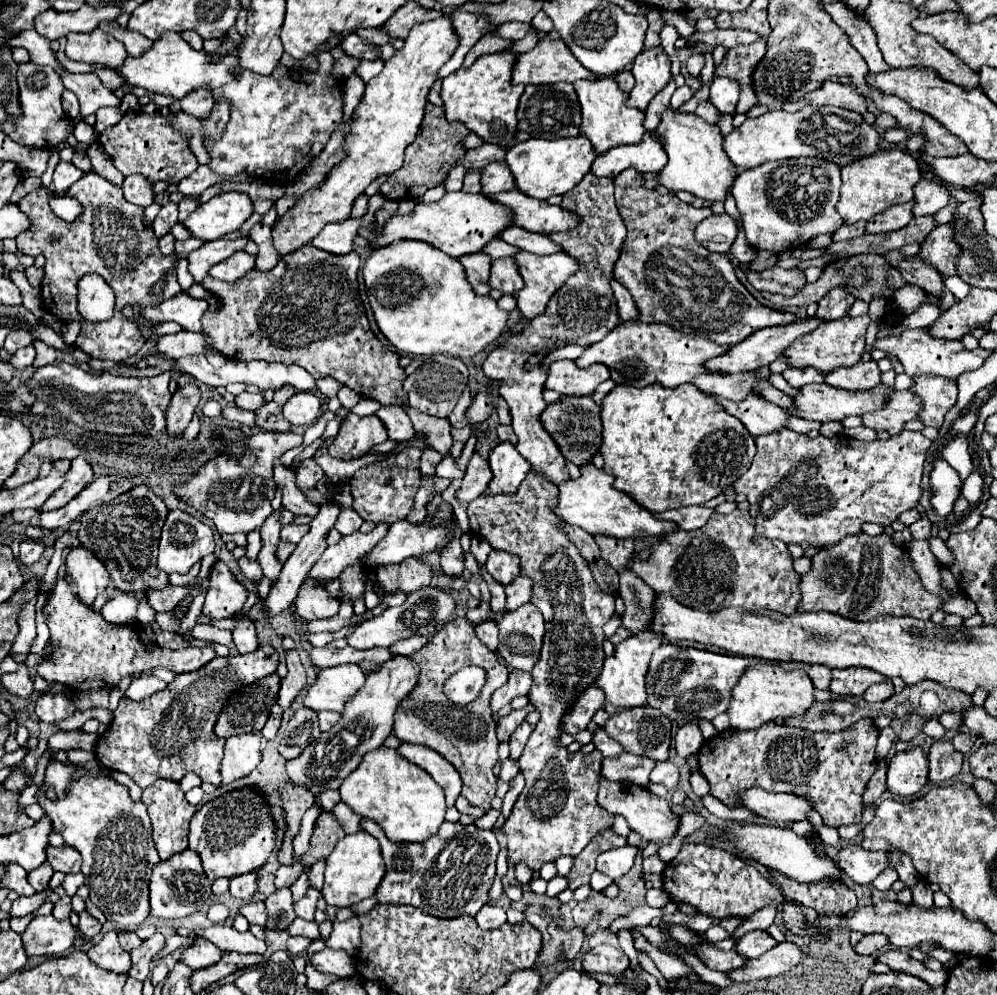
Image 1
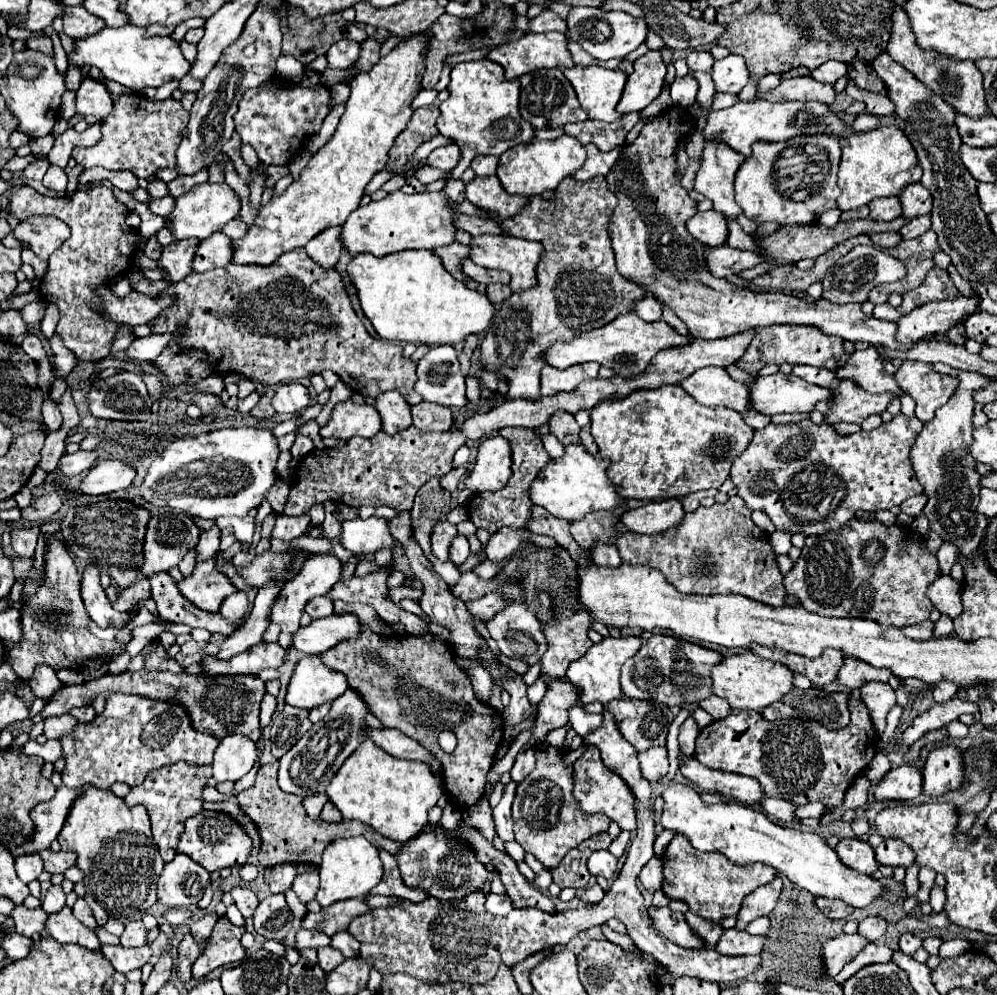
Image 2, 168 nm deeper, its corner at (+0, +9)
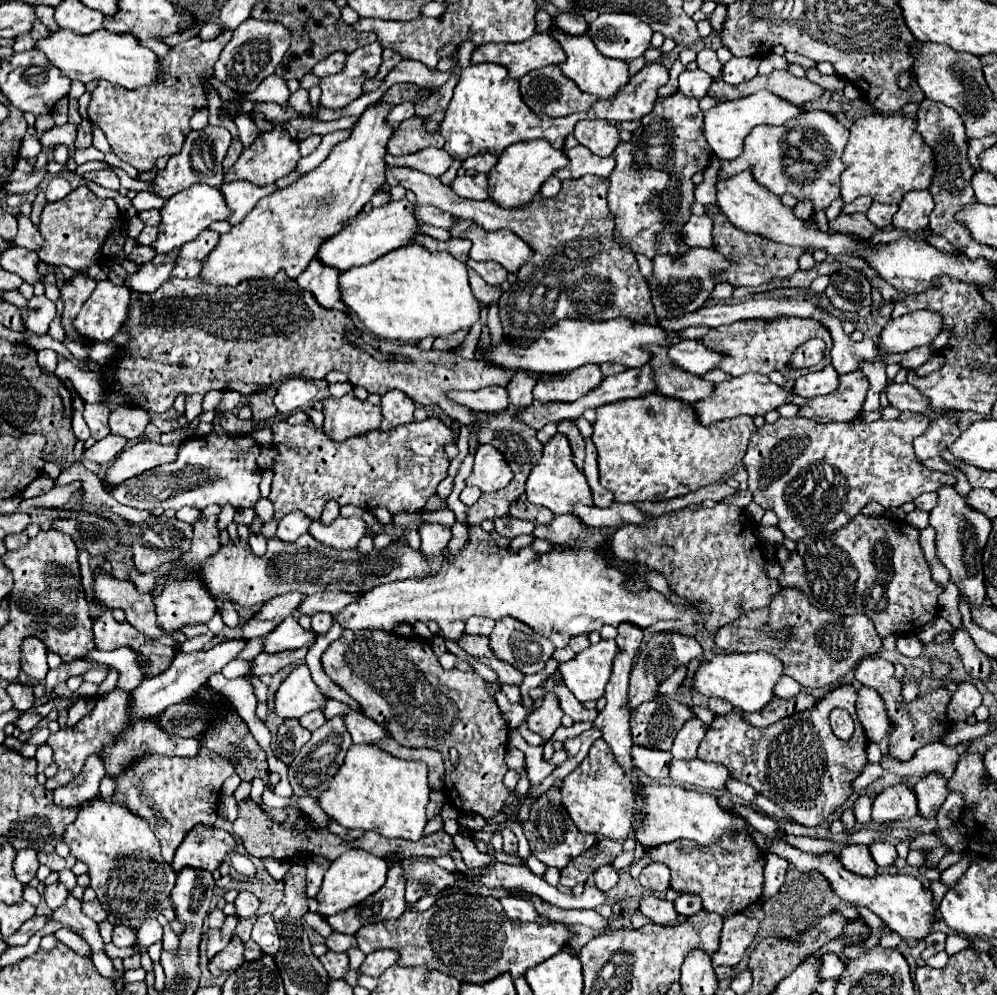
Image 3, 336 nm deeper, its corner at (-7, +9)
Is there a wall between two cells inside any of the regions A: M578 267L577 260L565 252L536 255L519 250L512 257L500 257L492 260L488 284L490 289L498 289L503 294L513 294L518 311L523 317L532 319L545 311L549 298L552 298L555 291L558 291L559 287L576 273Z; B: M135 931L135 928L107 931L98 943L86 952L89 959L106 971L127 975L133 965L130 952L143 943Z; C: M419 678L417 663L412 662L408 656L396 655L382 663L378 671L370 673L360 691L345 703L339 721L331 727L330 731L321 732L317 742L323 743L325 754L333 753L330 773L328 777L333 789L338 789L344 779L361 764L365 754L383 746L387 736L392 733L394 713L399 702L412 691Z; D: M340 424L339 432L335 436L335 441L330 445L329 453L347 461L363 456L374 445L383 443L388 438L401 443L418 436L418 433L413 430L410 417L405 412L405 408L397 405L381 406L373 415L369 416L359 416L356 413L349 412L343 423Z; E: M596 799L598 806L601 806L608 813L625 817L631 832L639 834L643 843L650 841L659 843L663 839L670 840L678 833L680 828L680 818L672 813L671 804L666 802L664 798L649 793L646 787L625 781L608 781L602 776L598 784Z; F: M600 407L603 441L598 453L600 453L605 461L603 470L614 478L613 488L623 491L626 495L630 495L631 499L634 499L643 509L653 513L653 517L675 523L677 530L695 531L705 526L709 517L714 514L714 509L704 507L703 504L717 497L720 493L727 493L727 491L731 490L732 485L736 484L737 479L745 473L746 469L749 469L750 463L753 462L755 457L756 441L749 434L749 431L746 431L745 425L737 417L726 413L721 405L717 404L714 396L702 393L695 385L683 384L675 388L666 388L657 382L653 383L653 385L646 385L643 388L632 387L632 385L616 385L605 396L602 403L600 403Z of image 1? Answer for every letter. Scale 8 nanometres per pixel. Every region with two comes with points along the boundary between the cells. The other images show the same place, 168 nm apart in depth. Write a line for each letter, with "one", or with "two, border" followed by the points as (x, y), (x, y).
A: two, border (512, 256), (518, 274), (522, 278), (523, 285), (519, 290), (511, 293)
B: two, border (119, 929), (117, 932), (117, 943), (129, 952)
C: one
D: two, border (373, 414), (382, 423), (388, 437)
E: one
F: two, border (702, 506), (684, 505), (653, 513)

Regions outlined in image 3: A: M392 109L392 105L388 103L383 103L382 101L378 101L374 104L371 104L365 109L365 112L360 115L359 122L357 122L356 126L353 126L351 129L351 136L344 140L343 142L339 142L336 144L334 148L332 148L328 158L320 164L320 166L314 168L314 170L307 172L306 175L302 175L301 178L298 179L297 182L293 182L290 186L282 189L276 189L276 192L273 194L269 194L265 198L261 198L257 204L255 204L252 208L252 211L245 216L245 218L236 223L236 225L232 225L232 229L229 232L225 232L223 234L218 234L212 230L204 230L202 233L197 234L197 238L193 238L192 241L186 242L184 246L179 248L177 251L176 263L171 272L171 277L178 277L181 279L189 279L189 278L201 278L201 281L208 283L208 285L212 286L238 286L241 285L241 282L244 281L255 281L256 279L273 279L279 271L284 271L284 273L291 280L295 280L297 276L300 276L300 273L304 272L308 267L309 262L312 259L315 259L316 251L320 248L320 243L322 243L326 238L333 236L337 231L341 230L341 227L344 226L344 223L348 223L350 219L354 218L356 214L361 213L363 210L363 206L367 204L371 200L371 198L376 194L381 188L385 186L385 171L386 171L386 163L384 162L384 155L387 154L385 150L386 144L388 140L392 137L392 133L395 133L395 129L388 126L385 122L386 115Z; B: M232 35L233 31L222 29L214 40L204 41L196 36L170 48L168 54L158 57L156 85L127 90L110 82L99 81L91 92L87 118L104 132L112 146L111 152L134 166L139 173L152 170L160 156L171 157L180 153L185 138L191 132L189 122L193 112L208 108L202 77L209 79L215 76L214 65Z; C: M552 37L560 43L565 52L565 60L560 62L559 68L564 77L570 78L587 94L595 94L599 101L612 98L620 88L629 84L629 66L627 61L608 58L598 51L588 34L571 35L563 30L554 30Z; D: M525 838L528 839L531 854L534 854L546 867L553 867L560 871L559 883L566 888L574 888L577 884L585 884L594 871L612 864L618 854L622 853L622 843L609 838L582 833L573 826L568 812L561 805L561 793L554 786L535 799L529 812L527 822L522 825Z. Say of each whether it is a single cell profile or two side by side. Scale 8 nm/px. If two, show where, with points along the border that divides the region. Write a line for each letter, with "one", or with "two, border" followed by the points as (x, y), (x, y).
A: two, border (219, 235), (215, 246), (202, 260), (199, 276)
B: one
C: one
D: two, border (597, 837), (588, 849), (576, 855), (561, 871)

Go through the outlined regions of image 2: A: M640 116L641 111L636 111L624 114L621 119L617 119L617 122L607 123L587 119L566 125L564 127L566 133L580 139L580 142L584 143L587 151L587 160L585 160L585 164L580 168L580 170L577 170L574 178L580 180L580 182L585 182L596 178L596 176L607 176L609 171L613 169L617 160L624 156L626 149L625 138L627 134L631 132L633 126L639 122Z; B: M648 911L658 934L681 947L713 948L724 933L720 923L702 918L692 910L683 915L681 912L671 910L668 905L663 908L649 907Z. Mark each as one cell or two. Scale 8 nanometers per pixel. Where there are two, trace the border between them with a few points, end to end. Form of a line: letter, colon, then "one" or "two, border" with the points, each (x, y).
A: two, border (624, 143), (620, 143), (607, 151), (600, 149), (593, 142), (585, 145)
B: two, border (685, 915), (684, 918), (687, 923), (706, 943), (703, 947)

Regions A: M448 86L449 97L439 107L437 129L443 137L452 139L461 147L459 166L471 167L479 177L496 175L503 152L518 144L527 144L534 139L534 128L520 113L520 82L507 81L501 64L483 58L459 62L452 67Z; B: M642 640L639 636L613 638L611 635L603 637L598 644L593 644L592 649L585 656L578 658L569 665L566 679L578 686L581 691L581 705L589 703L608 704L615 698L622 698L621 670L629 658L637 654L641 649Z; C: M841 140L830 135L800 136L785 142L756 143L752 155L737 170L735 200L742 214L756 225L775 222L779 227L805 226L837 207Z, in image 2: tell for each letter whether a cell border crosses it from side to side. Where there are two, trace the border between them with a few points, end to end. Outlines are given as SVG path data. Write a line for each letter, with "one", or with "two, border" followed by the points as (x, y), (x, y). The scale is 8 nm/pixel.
A: two, border (499, 157), (493, 154), (477, 154), (469, 162), (470, 166)
B: one
C: one

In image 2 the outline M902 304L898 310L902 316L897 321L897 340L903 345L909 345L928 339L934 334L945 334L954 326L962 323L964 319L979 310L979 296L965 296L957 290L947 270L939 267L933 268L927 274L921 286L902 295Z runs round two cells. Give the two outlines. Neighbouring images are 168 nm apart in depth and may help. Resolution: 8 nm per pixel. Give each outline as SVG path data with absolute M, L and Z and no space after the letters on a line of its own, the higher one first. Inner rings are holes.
M935 267L929 271L921 286L902 295L902 304L899 305L898 310L902 315L909 314L912 310L925 304L948 300L959 294L947 270Z
M961 293L948 300L930 302L901 316L896 322L896 338L903 345L909 345L934 334L945 334L978 311L979 307L979 296L965 296Z

